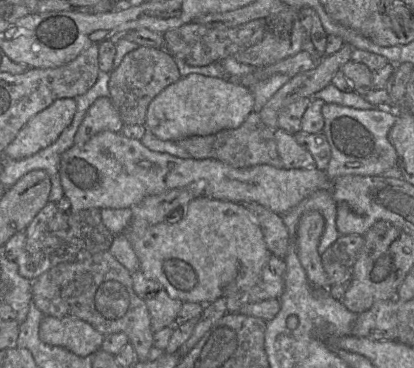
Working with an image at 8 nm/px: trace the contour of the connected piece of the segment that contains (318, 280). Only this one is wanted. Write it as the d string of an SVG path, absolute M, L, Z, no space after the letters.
M318 211L303 214L297 227L296 247L309 282L316 288L329 289L328 277L319 253L324 227L324 217Z

